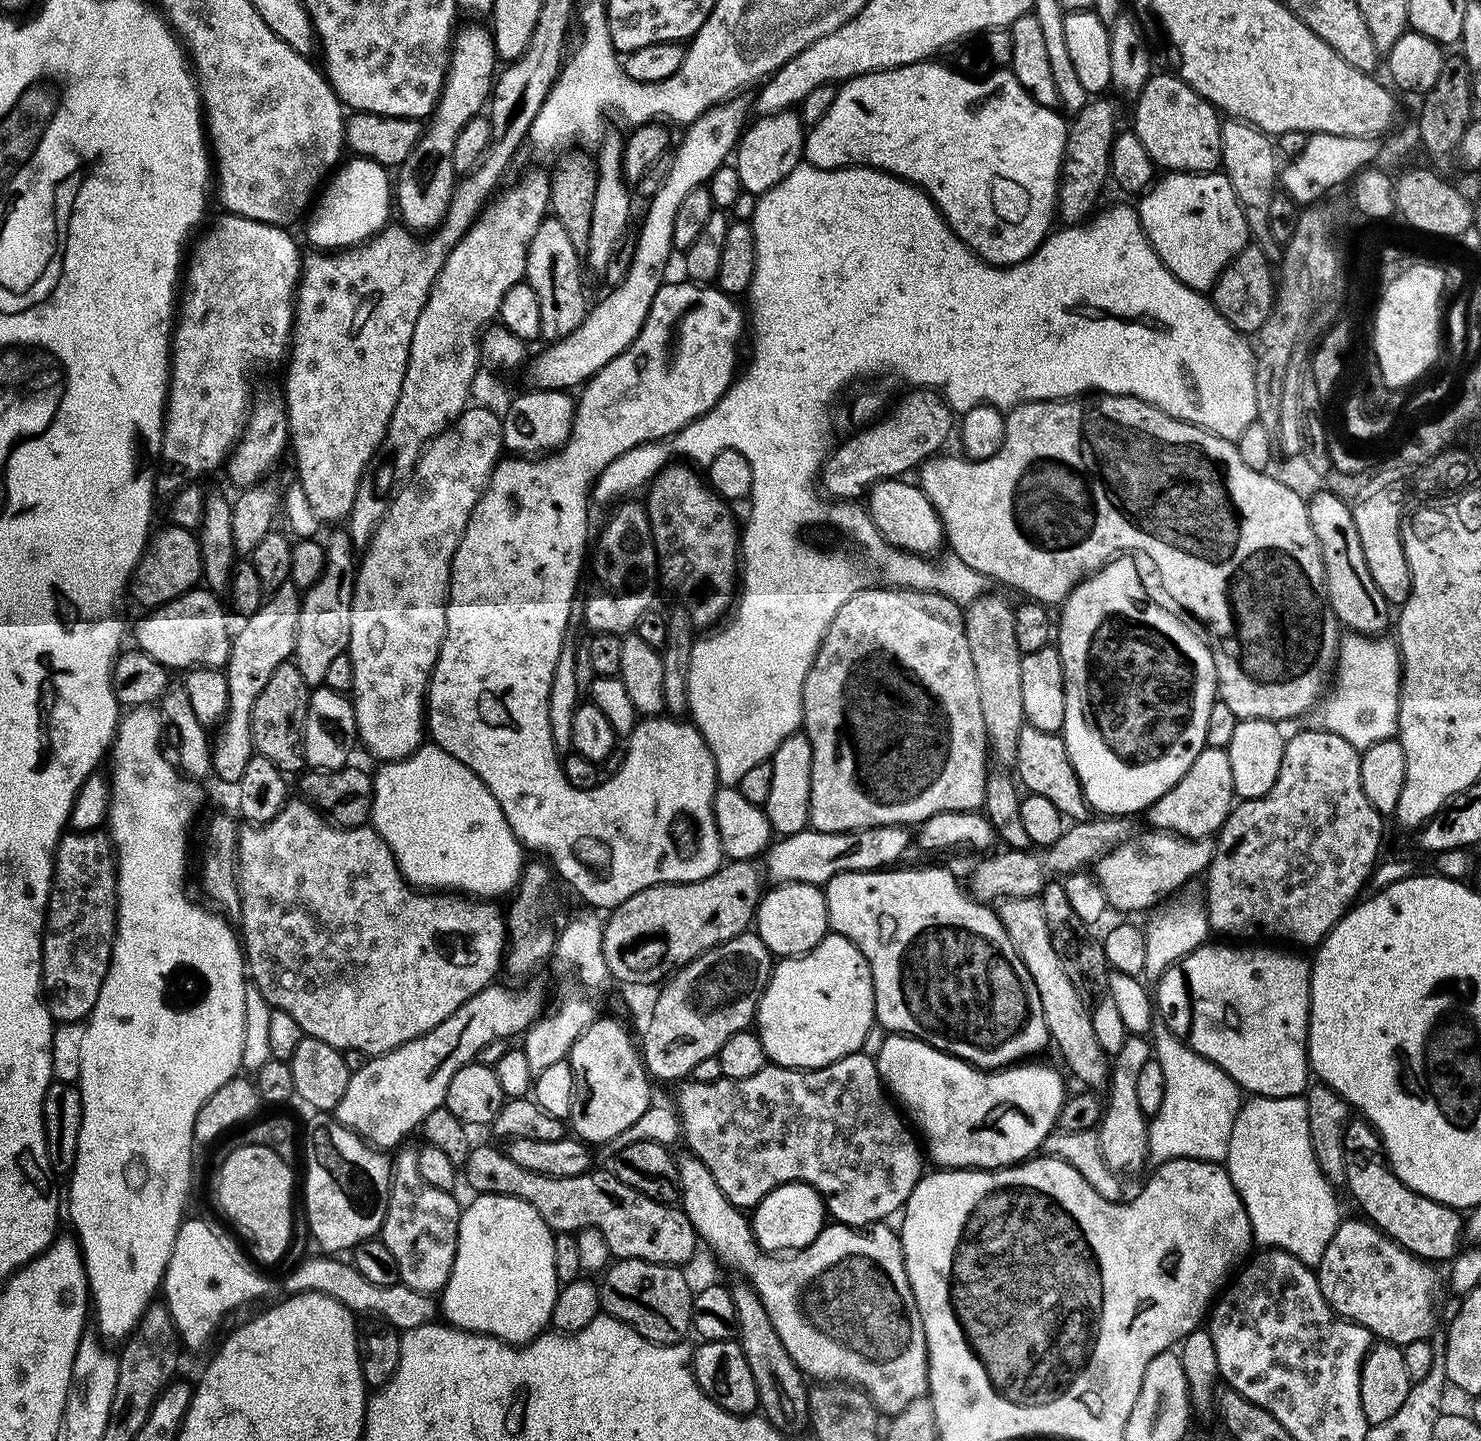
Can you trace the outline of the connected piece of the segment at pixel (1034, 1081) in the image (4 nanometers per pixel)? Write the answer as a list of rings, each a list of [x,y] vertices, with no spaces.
[[[885,1035],[882,1050],[878,1050],[874,1059],[885,1089],[891,1093],[895,1103],[903,1109],[915,1131],[922,1137],[927,1155],[930,1160],[932,1155],[936,1163],[933,1165],[944,1170],[1007,1168],[1029,1159],[1040,1152],[1042,1142],[1057,1127],[1058,1110],[1062,1110],[1066,1099],[1063,1078],[1048,1064],[1017,1062],[995,1070],[975,1068],[957,1056],[931,1048],[914,1036]]]

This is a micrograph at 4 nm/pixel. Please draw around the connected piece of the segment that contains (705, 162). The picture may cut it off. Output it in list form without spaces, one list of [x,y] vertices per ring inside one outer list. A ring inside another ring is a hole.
[[[729,98],[723,104],[714,105],[683,129],[684,137],[681,138],[676,153],[674,148],[670,156],[670,174],[666,174],[666,182],[662,182],[660,189],[647,201],[648,213],[640,224],[640,233],[634,236],[636,249],[627,278],[611,289],[607,293],[609,296],[602,297],[600,304],[593,303],[589,307],[578,330],[574,330],[566,338],[551,341],[545,352],[537,354],[536,361],[534,356],[527,365],[526,372],[536,379],[536,388],[572,390],[572,387],[575,389],[583,386],[595,372],[618,358],[618,354],[622,354],[632,345],[634,338],[638,338],[642,326],[648,320],[654,294],[658,294],[661,284],[665,283],[664,271],[668,268],[668,259],[674,256],[672,235],[678,206],[690,190],[701,187],[711,178],[714,170],[721,168],[733,155],[745,127],[744,115],[748,108],[750,112],[750,104],[749,101],[747,104],[740,99],[744,98]]]

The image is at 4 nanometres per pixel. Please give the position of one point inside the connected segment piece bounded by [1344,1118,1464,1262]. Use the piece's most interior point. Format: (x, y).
(1432, 1231)

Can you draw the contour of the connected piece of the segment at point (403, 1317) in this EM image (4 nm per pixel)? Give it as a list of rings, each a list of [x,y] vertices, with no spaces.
[[[319,1254],[313,1260],[304,1260],[288,1276],[288,1292],[321,1292],[338,1302],[342,1302],[353,1314],[369,1312],[369,1317],[382,1318],[383,1323],[397,1329],[407,1330],[429,1323],[433,1319],[434,1300],[431,1295],[410,1290],[398,1283],[394,1286],[374,1286],[374,1282],[362,1278],[358,1270],[347,1259],[333,1258],[328,1254]]]

